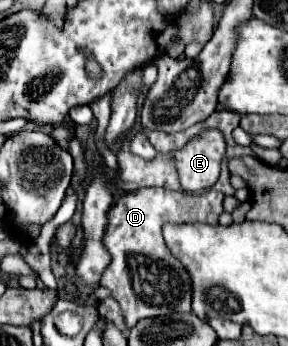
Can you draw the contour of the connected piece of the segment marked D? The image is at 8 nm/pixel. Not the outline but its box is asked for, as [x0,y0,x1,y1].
[100,187,222,329]

